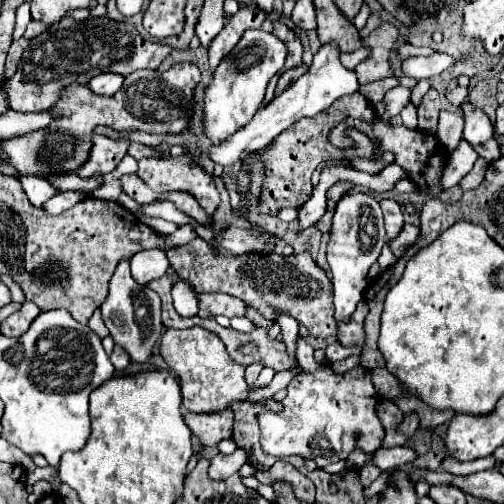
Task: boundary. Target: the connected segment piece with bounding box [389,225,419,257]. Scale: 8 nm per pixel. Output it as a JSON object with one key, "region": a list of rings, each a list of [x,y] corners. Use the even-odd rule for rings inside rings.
{"region":[[[403,225],[401,233],[399,233],[393,241],[389,241],[389,247],[391,247],[393,255],[395,255],[395,257],[401,257],[401,255],[405,253],[405,249],[415,243],[417,235],[419,235],[419,229],[417,229],[417,227],[413,227],[413,225]]]}

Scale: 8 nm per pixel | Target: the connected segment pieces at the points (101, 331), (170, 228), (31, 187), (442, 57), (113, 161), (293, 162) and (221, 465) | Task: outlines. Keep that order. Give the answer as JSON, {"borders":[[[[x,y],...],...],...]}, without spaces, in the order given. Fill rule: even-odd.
{"borders":[[[[97,308],[94,311],[87,325],[91,330],[95,331],[95,333],[97,333],[102,339],[109,335],[109,330],[102,320],[100,308]]],[[[137,213],[137,217],[141,217],[141,221],[151,225],[159,233],[175,233],[179,229],[179,225],[175,225],[175,223],[169,223],[169,221],[163,221],[163,219],[151,219],[151,217],[145,217],[143,213]]],[[[20,175],[20,180],[29,201],[36,207],[41,207],[46,201],[59,193],[57,188],[42,178],[22,177]]],[[[433,53],[429,57],[409,57],[403,63],[403,73],[415,79],[431,79],[457,63],[455,57],[447,53]]],[[[93,137],[93,147],[89,151],[89,159],[81,165],[78,175],[81,178],[90,178],[93,173],[109,173],[123,157],[123,147],[119,141],[109,137]]],[[[351,93],[347,97],[341,97],[335,101],[329,109],[323,113],[309,117],[309,119],[299,119],[291,129],[285,129],[267,149],[261,153],[249,153],[247,157],[259,157],[263,163],[263,185],[259,193],[259,203],[257,211],[259,213],[269,213],[275,215],[283,207],[301,207],[309,197],[311,197],[311,173],[317,169],[321,161],[327,159],[349,159],[349,157],[367,157],[371,159],[371,143],[355,145],[351,149],[337,149],[329,141],[329,133],[337,123],[341,123],[347,117],[359,117],[363,121],[373,121],[375,119],[375,109],[373,105],[361,95],[361,93]]],[[[237,447],[231,455],[219,453],[211,459],[209,475],[211,475],[211,479],[227,479],[229,475],[239,473],[239,469],[247,463],[247,459],[249,459],[249,451],[241,449],[241,447]]]]}

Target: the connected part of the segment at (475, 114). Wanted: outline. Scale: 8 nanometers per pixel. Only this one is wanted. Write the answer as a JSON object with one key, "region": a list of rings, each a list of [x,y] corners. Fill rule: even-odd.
{"region":[[[465,103],[463,111],[465,111],[463,137],[475,147],[487,143],[493,137],[493,123],[489,121],[489,117],[481,109],[473,109],[471,103]]]}

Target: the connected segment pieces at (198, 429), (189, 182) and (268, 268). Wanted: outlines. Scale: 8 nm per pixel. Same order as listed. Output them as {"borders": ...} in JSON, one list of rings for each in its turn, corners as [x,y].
{"borders":[[[[229,407],[223,411],[215,411],[215,413],[185,411],[183,417],[185,417],[189,429],[193,431],[193,435],[197,435],[203,445],[211,447],[211,445],[217,445],[221,439],[231,437],[233,411]]],[[[188,154],[159,159],[147,157],[139,161],[137,175],[153,191],[187,191],[199,205],[213,215],[219,205],[219,193],[211,175],[203,171]]],[[[195,239],[187,245],[169,247],[167,257],[179,277],[195,283],[195,289],[199,289],[199,293],[235,295],[257,309],[265,319],[275,319],[279,313],[287,313],[295,321],[305,325],[311,337],[337,335],[337,323],[333,319],[331,305],[331,281],[325,271],[313,261],[309,251],[289,257],[277,251],[225,257],[215,245],[203,239]]]]}

